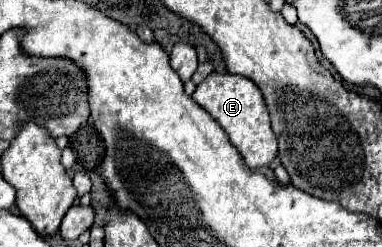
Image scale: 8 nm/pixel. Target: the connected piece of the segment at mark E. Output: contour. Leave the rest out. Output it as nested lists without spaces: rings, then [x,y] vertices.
[[[211,72],[193,92],[193,100],[205,108],[211,118],[225,130],[231,144],[237,148],[249,168],[267,166],[277,156],[277,136],[271,130],[269,112],[261,90],[245,76],[233,76],[229,72]]]

